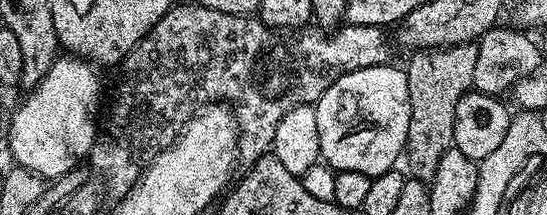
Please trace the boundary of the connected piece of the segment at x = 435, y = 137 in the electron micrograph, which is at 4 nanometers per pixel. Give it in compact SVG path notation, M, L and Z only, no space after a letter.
M476 42L460 43L450 47L417 49L412 52L409 67L404 68L407 89L411 93L411 125L403 163L409 166L408 174L414 179L431 181L439 167L439 157L453 146L455 133L455 105L473 86L475 75Z

